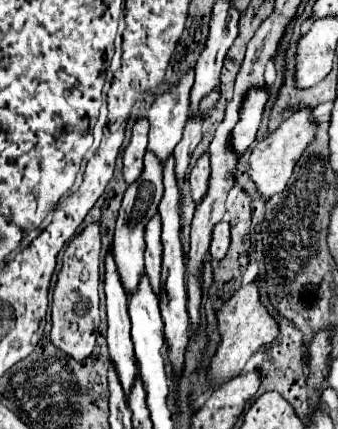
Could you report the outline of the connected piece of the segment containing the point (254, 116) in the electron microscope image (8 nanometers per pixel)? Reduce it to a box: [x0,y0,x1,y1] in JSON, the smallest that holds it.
[229,85,269,157]

